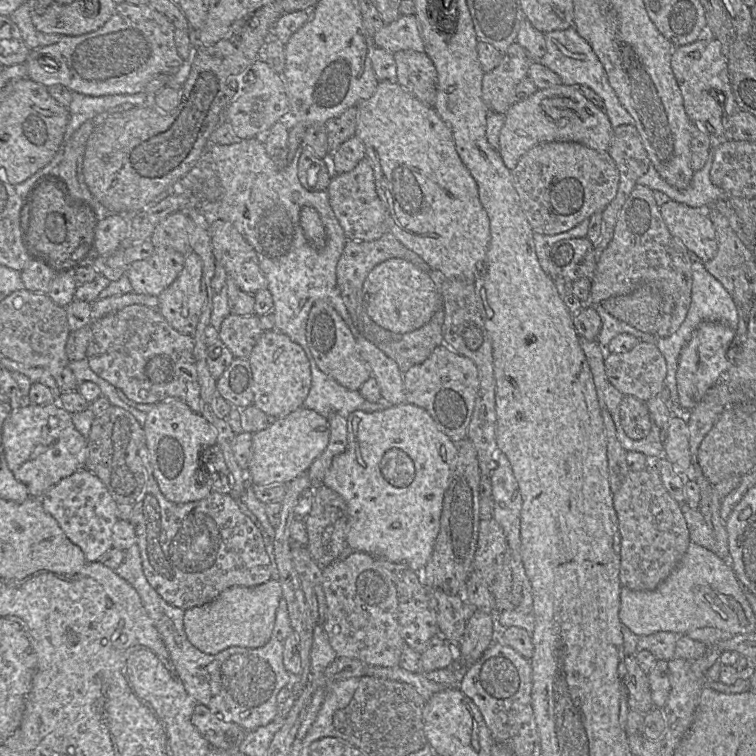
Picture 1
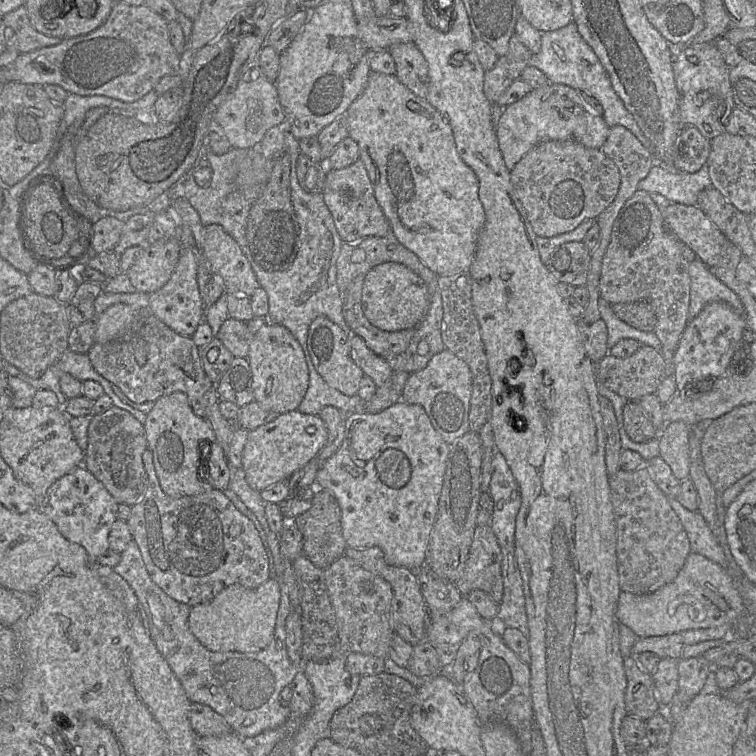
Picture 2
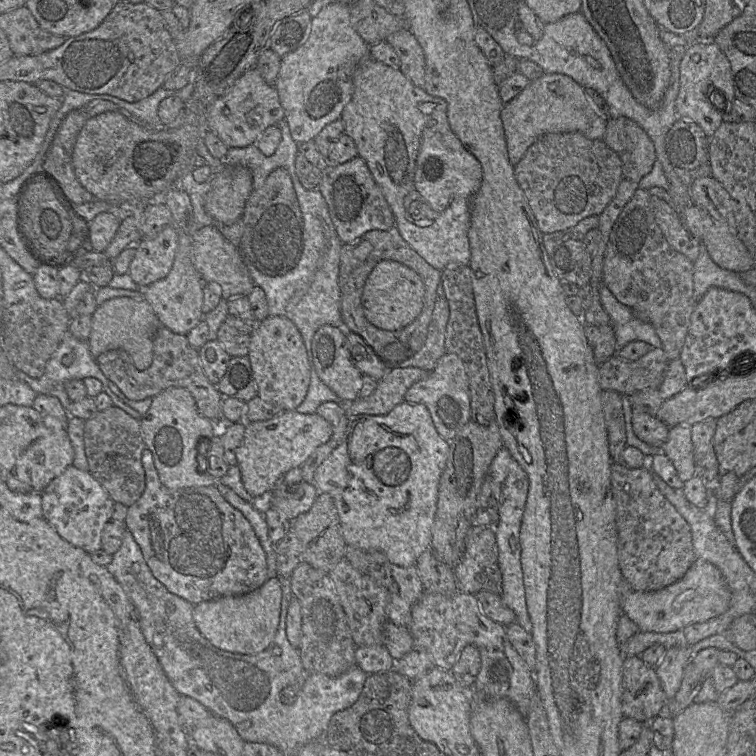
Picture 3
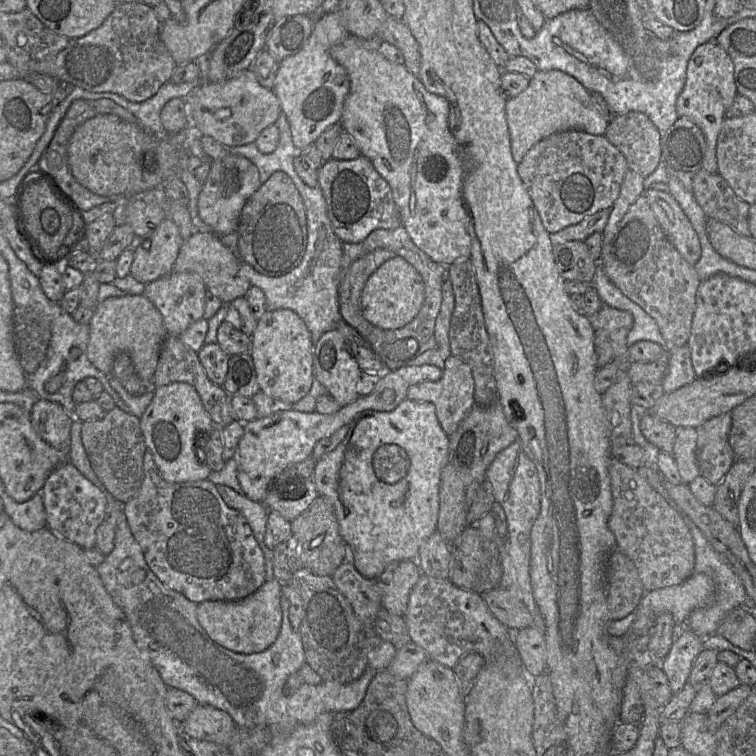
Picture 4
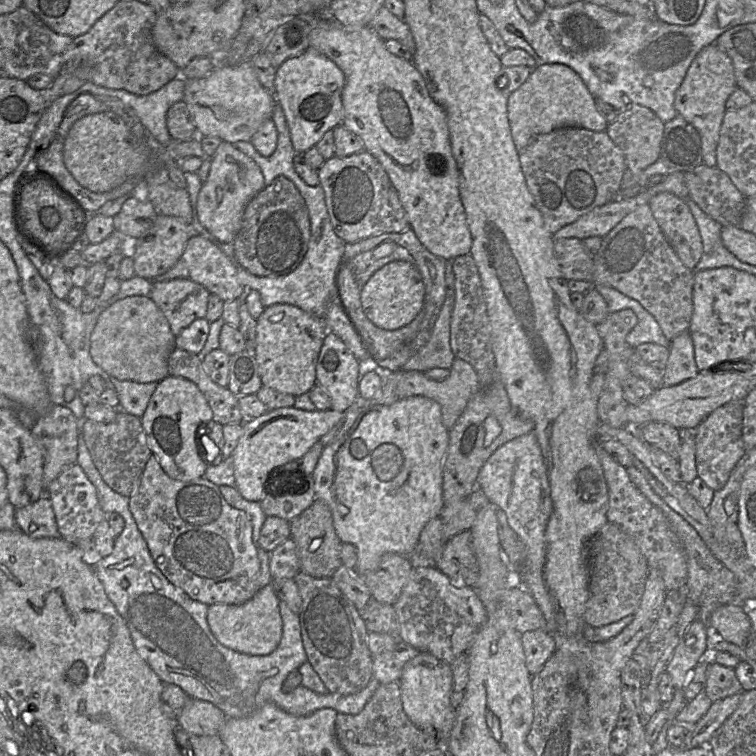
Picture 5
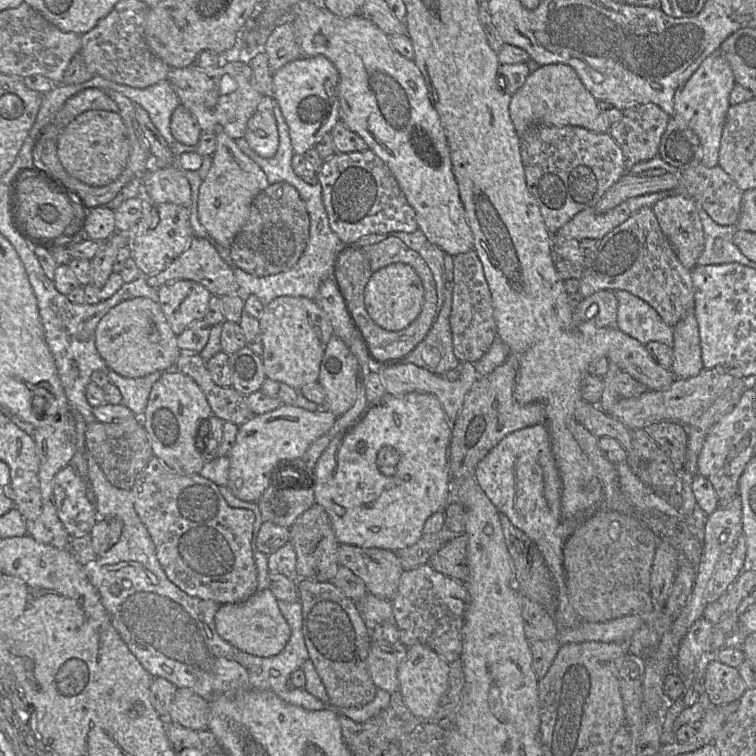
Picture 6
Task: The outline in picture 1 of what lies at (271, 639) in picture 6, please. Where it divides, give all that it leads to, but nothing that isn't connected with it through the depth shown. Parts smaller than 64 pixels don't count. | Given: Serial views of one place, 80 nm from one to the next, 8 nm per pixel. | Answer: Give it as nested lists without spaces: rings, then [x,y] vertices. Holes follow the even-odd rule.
[[[279,580],[255,587],[232,586],[213,601],[185,610],[184,629],[190,643],[203,653],[215,655],[234,647],[260,648],[270,639],[283,591]]]

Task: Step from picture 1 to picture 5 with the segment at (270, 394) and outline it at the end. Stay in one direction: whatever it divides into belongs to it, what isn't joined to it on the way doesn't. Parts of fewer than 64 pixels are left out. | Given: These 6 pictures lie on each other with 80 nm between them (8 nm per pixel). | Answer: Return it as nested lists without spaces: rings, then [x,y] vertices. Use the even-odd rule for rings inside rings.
[[[278,303],[264,308],[257,319],[254,351],[263,386],[294,397],[308,393],[316,385],[316,363],[327,332],[324,317],[316,317],[294,305]]]

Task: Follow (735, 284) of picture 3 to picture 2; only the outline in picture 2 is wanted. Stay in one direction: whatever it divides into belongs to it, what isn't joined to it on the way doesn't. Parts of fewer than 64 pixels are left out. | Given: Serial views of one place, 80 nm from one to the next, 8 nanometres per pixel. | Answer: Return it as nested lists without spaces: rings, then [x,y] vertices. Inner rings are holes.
[[[699,258],[689,263],[689,276],[688,322],[695,318],[705,305],[714,301],[726,302],[740,315],[744,315],[744,308],[736,293],[712,274],[709,267]]]

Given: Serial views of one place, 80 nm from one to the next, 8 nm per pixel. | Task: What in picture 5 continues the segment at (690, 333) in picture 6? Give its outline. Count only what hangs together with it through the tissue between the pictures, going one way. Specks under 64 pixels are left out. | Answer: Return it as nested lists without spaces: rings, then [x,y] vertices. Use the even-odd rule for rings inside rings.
[[[689,331],[675,337],[663,369],[663,386],[673,386],[694,378],[699,370],[695,362],[694,344]]]

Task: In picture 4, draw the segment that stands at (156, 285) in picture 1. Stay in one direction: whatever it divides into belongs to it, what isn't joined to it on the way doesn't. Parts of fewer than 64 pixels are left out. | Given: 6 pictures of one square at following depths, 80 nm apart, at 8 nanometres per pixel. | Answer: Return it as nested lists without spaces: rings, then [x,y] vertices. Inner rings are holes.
[[[164,218],[151,235],[134,244],[130,275],[145,285],[169,275],[183,242],[177,225]]]

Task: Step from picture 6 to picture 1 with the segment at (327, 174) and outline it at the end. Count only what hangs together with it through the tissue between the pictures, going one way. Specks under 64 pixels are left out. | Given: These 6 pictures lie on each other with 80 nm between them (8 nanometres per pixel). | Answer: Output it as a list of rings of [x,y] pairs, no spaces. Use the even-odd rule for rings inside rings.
[[[367,158],[349,172],[334,174],[327,192],[330,205],[348,240],[372,241],[388,232],[386,211],[377,194],[374,171]]]

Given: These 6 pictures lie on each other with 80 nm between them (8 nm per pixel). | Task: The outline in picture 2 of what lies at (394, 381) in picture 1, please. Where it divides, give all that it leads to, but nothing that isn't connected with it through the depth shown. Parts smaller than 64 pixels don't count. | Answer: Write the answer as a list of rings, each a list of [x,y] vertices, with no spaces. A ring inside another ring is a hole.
[[[357,334],[350,337],[350,356],[364,376],[370,377],[377,387],[383,385],[394,372],[389,362],[374,353]]]

